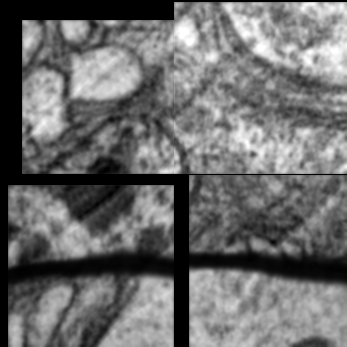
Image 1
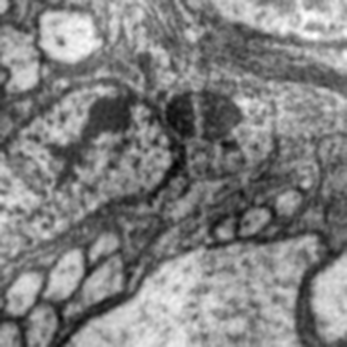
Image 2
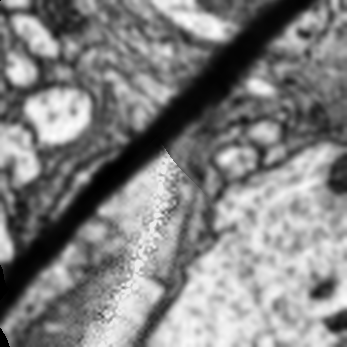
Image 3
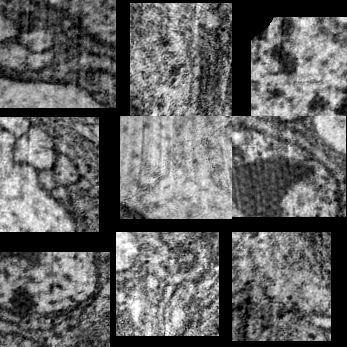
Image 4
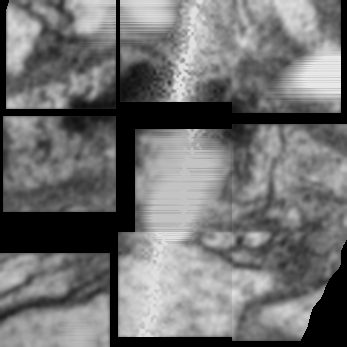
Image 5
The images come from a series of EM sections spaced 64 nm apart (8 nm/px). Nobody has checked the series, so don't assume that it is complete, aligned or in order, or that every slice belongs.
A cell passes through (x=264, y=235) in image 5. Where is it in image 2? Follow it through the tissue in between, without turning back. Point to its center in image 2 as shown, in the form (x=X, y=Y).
(x=287, y=203)

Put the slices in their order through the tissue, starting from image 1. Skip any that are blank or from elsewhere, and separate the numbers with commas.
1, 4, 3, 5, 2

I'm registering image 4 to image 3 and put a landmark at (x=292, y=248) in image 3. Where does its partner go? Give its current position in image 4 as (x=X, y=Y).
(x=227, y=199)

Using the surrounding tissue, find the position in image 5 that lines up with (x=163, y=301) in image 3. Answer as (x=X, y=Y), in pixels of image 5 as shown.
(x=54, y=303)

